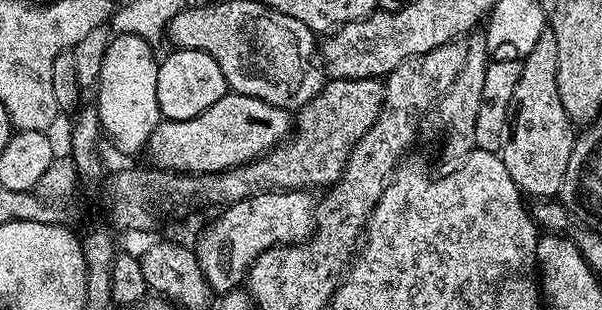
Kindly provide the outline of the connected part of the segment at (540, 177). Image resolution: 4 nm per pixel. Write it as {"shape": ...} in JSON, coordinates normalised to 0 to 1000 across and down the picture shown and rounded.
{"shape":[[[914,97],[899,110],[885,161],[879,161],[867,184],[867,200],[865,265],[859,265],[859,290],[849,319],[846,448],[832,500],[839,523],[839,548],[846,548],[846,574],[852,574],[852,587],[862,603],[864,619],[877,635],[922,639],[927,635],[932,613],[932,587],[939,587],[939,535],[945,535],[945,497],[955,468],[958,426],[952,410],[952,394],[935,361],[932,303],[925,303],[925,252],[922,248],[925,135]]]}

